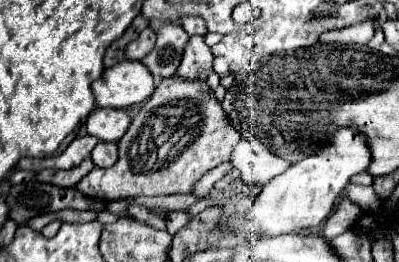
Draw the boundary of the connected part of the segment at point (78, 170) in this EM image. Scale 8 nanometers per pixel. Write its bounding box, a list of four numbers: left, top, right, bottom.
[36,159,94,187]

